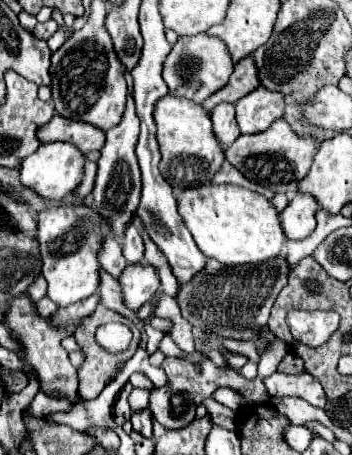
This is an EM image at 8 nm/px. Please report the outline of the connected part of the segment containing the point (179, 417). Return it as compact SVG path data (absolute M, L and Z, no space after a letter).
M276 340L272 344L272 354L270 356L262 356L260 362L258 362L258 378L256 380L246 380L244 376L240 376L238 372L234 370L224 370L224 368L218 368L216 364L212 364L210 360L202 360L202 362L190 362L184 358L178 358L174 356L168 356L163 361L162 368L168 376L168 384L173 386L164 386L160 388L153 388L150 393L148 408L152 410L154 418L166 426L166 428L184 428L188 426L194 416L196 416L196 406L202 404L204 398L210 398L218 388L232 388L236 392L240 392L250 404L262 404L268 400L266 396L266 388L262 384L262 380L270 374L276 372L280 360L286 356L286 344L282 340Z

